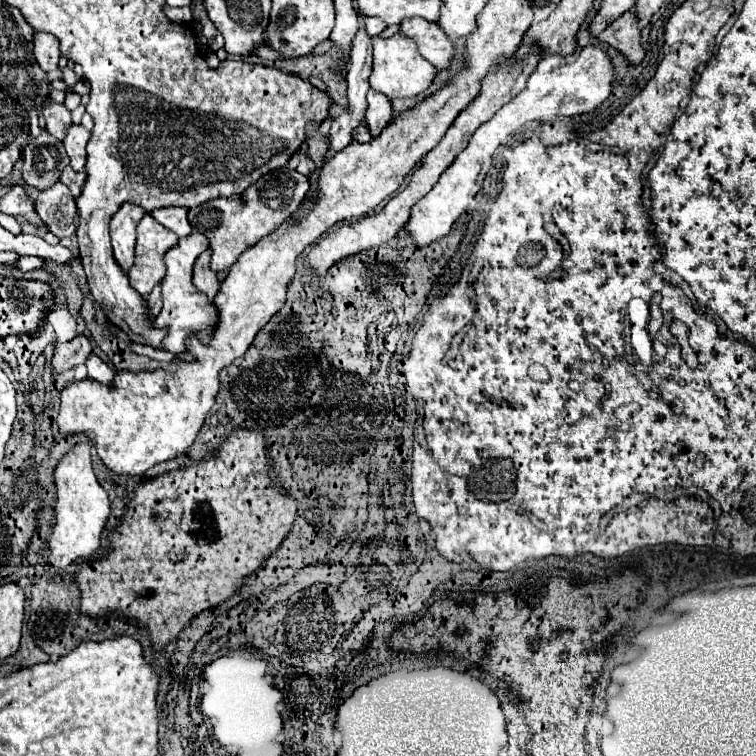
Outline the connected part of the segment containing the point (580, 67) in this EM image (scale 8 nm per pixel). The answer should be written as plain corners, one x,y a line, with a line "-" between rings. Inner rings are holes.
586,46
584,50
576,50
570,56
542,58
532,76
528,78
528,86
502,110
498,110
492,120
482,124
472,134
466,150
462,150
456,160
444,170
444,174
440,174
440,180
434,184
434,188
412,206
410,218
404,224
404,232
412,238
414,246
428,246
430,242
450,232
454,220
468,208
470,200
482,188
484,176
492,164
492,154
514,130
530,120
542,120
546,116
574,116
590,112
608,98
612,82
612,64
604,50
596,46

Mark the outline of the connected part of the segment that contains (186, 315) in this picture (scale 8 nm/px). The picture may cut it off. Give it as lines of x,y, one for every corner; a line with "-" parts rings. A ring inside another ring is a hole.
192,232
184,238
180,238
180,242
170,248
164,254
164,266
166,266
166,274
160,282
162,288
162,310
160,314
152,320
154,328
164,328
168,330
160,350
172,352
172,354
180,354
184,350
184,338
190,336
192,332
198,336
210,336
212,328
216,324
216,310
212,306
212,302
208,302
208,298
204,298
204,294
200,294
194,286
192,286
192,266
196,262
196,258
208,250
208,238
204,234

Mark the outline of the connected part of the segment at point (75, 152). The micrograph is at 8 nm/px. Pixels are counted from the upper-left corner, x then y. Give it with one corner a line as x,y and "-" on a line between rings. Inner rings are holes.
70,124
66,130
66,138
64,138
64,146
70,158
70,166
76,172
84,170
86,164
86,144
88,144
90,132
86,128
82,128
80,124

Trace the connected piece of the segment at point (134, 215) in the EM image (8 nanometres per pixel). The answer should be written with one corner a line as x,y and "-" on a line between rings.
124,202
120,210
110,220
110,238
114,248
114,258
122,270
128,270
134,262
134,244
136,244
136,224
146,214
140,206

